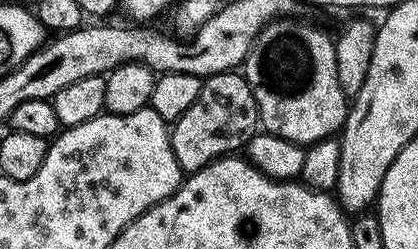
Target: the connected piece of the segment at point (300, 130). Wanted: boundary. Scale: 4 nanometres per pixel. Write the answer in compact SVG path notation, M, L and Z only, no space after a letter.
M317 30L314 33L311 31L305 33L305 47L307 47L309 55L313 57L315 75L313 75L307 91L303 91L301 95L295 95L291 99L277 97L277 85L275 87L271 85L273 71L277 71L277 67L275 69L257 67L255 61L251 63L251 55L247 55L243 75L247 79L251 91L255 91L255 103L261 112L261 125L264 132L272 133L274 137L282 137L302 147L318 145L320 141L336 138L342 132L351 105L345 96L343 87L339 81L335 81L335 79L339 79L339 69L333 69L335 53L331 53L331 47L334 44L334 38L328 32L323 35L317 35Z

